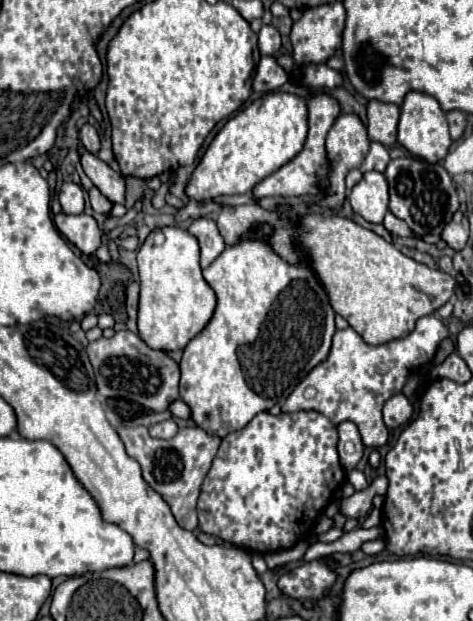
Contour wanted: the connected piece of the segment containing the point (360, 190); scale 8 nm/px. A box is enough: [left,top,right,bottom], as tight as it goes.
[350,172,388,224]

